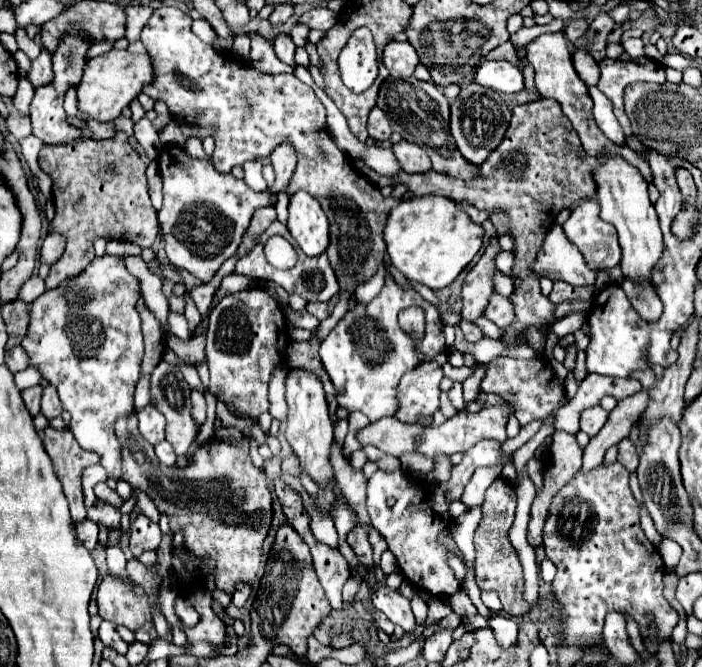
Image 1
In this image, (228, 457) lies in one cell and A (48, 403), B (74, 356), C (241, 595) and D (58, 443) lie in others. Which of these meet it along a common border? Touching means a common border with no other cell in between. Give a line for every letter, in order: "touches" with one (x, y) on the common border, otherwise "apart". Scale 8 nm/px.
A: apart
B: touches (119, 441)
C: touches (242, 582)
D: apart

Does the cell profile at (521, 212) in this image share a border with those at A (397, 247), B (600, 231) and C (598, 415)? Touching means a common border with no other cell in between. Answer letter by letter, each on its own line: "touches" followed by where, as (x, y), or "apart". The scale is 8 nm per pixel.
A: touches (439, 194)
B: touches (580, 199)
C: apart

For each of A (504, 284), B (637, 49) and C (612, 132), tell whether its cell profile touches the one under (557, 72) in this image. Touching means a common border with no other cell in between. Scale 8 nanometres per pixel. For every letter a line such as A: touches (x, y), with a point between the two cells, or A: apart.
A: apart
B: apart
C: touches (596, 121)

